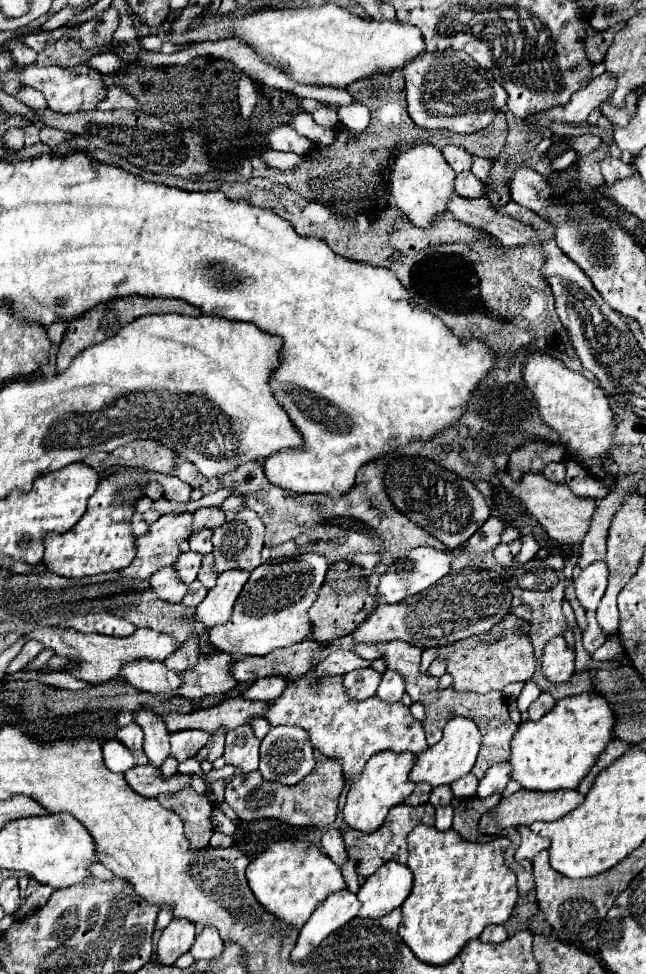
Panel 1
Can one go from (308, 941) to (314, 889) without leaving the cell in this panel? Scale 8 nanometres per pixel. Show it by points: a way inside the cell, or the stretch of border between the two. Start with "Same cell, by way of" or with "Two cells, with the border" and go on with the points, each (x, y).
Two cells, with the border (298, 931), (311, 918), (313, 912), (321, 905), (321, 902), (324, 902), (332, 893), (347, 889)

